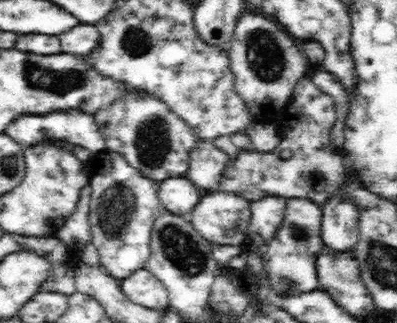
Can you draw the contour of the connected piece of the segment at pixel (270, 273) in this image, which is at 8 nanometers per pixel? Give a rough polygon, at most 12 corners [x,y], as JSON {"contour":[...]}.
{"contour":[[288,198],[261,253],[279,292],[319,290],[321,206]]}

